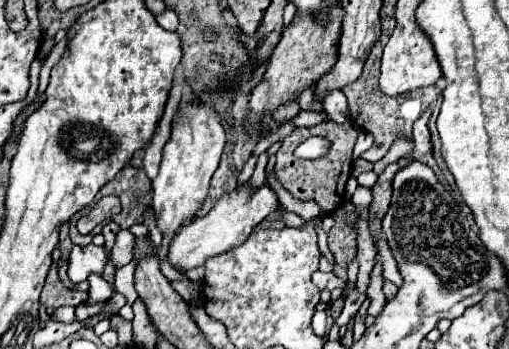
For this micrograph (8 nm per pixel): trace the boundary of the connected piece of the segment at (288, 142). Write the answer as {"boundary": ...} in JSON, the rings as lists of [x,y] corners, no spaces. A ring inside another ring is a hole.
{"boundary":[[[324,121],[314,127],[296,127],[280,145],[276,153],[276,181],[280,181],[286,191],[292,193],[294,199],[314,199],[324,215],[332,215],[336,209],[340,209],[344,201],[344,185],[352,171],[352,149],[358,139],[358,129],[350,123],[336,124],[334,121]],[[306,135],[322,135],[332,141],[332,151],[316,161],[296,159],[294,149],[306,141]]]}

